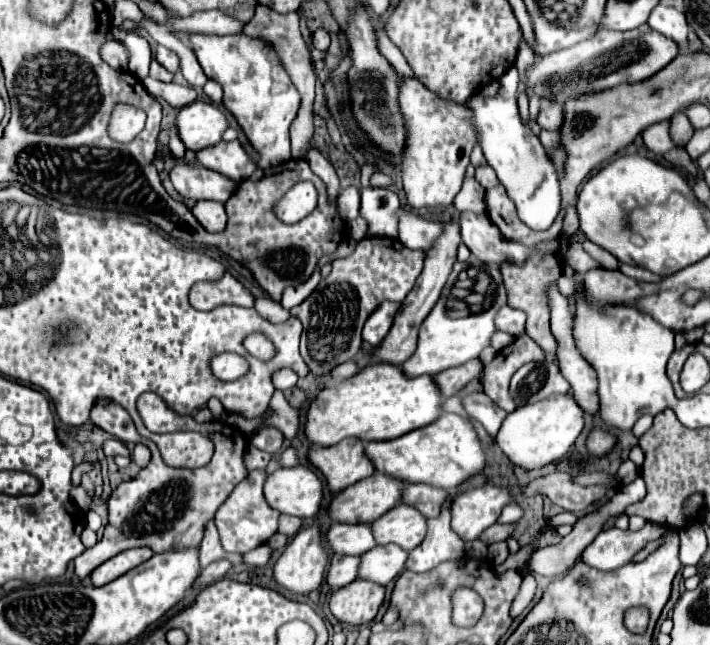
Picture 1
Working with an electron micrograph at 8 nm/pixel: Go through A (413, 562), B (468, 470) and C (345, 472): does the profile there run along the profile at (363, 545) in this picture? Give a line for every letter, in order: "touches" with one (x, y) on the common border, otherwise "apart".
A: apart
B: apart
C: apart

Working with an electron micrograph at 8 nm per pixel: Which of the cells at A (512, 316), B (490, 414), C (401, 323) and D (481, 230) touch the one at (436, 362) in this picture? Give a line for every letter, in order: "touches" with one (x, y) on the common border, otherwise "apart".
A: touches (495, 317)
B: apart
C: touches (429, 313)
D: touches (484, 260)

